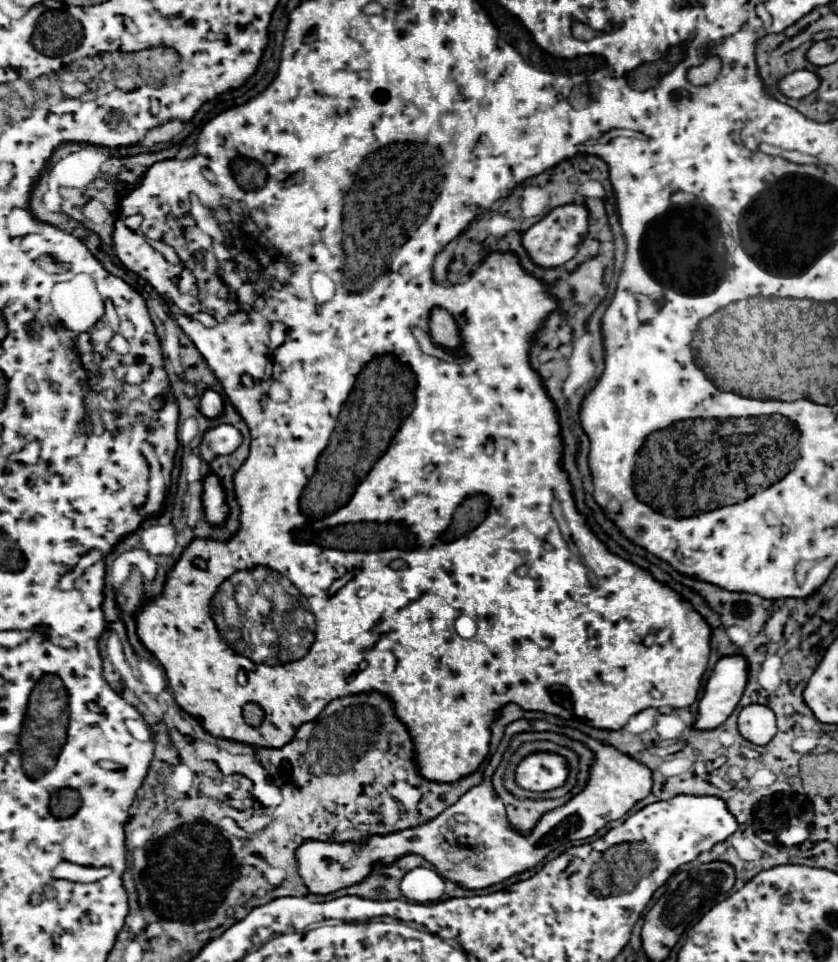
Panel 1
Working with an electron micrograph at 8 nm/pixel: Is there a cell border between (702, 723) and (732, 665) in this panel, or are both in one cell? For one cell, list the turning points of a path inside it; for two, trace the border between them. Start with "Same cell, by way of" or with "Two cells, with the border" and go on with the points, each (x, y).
Same cell, by way of (720, 696)

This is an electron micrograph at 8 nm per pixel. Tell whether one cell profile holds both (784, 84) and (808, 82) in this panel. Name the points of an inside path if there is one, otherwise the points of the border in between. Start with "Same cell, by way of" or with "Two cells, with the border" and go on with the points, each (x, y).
Same cell, by way of (796, 77)

